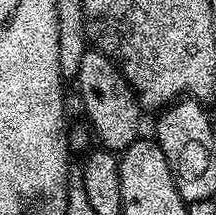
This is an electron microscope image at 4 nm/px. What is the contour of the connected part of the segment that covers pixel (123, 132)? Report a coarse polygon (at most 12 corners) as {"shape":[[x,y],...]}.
{"shape":[[89,47],[75,78],[100,148],[138,140],[143,110],[121,68]]}

